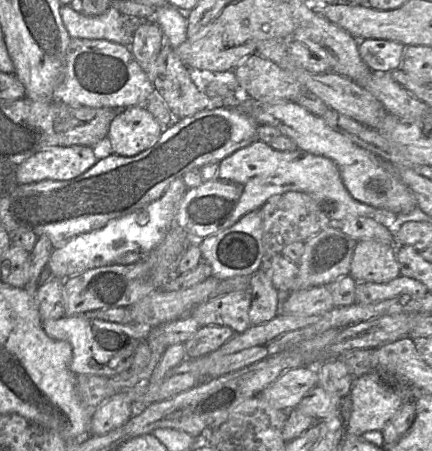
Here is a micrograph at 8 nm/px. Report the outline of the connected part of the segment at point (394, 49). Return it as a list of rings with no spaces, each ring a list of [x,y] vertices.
[[[359,40],[360,56],[372,70],[392,72],[401,68],[404,49],[402,43],[393,40]]]

